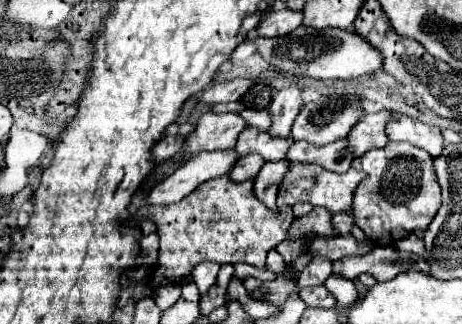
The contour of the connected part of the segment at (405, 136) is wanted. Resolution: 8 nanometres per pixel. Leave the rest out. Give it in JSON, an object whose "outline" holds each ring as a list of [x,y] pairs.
{"outline":[[[391,113],[385,133],[389,141],[407,141],[415,147],[425,149],[433,157],[437,157],[439,151],[443,149],[443,137],[439,133],[439,127],[421,123],[419,119],[403,113]]]}

